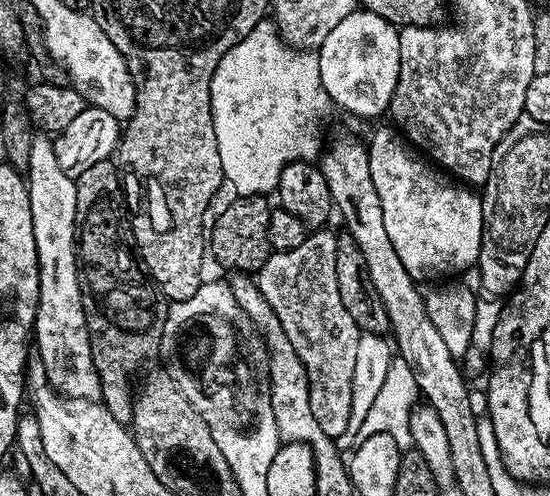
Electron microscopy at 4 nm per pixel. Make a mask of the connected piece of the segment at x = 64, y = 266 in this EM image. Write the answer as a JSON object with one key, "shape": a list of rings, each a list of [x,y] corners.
{"shape":[[[47,133],[35,135],[30,144],[30,166],[26,173],[34,240],[40,265],[40,295],[36,309],[34,346],[42,356],[48,382],[66,398],[100,398],[100,381],[92,359],[92,345],[80,295],[76,249],[76,179],[62,172],[55,141]]]}

